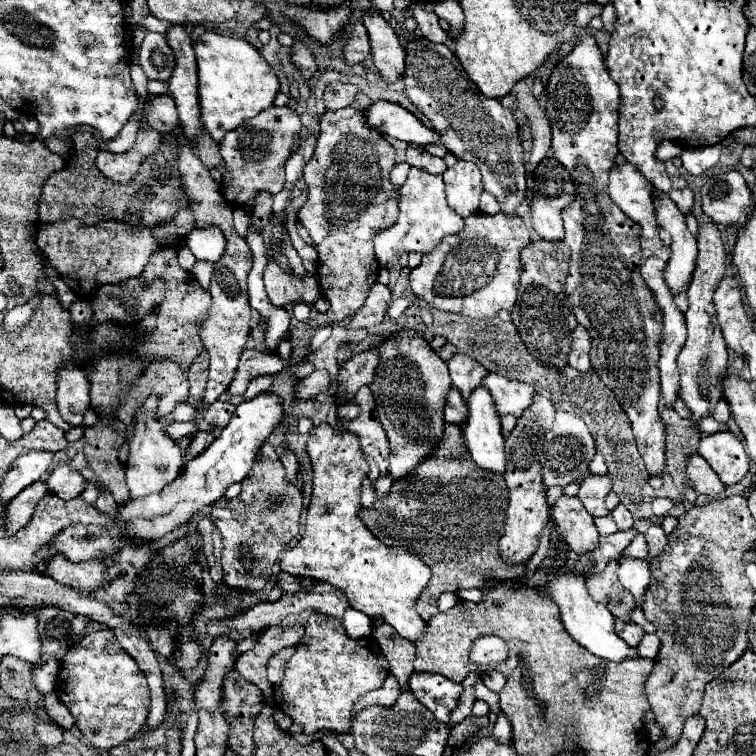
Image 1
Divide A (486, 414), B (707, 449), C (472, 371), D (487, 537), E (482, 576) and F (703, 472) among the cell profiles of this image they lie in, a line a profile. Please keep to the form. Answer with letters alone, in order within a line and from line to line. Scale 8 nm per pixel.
A
B
C
D E
F

